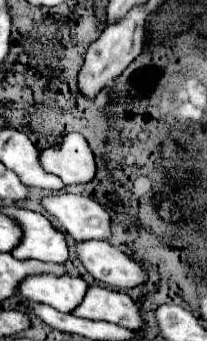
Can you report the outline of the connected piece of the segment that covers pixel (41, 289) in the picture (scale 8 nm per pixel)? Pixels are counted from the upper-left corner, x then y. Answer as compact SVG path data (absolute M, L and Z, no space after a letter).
M30 276L20 284L20 294L32 302L48 304L58 312L70 314L84 300L88 284L76 276Z

